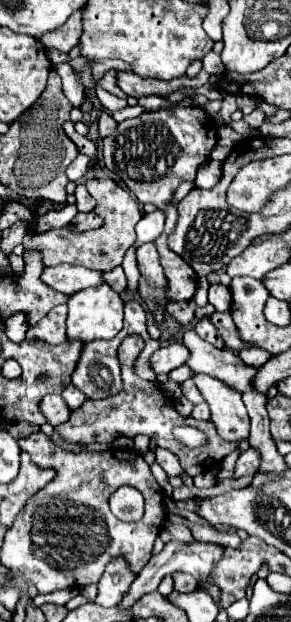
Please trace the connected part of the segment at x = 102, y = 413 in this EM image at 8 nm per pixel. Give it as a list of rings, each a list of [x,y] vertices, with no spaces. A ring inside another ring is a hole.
[[[130,335],[122,341],[118,355],[120,355],[120,363],[122,363],[122,381],[124,381],[124,389],[122,393],[102,399],[102,401],[86,401],[82,407],[73,410],[70,418],[64,425],[56,427],[56,433],[68,441],[68,443],[112,443],[116,439],[116,435],[126,435],[126,437],[136,437],[138,433],[148,435],[150,439],[156,441],[156,445],[166,447],[166,439],[174,439],[172,435],[172,427],[174,425],[194,425],[206,431],[208,439],[222,439],[214,427],[212,421],[196,421],[192,417],[182,417],[176,409],[174,409],[174,401],[164,395],[164,391],[160,389],[158,383],[152,381],[144,381],[140,379],[134,369],[132,363],[138,357],[138,353],[142,351],[144,341],[136,335]]]

